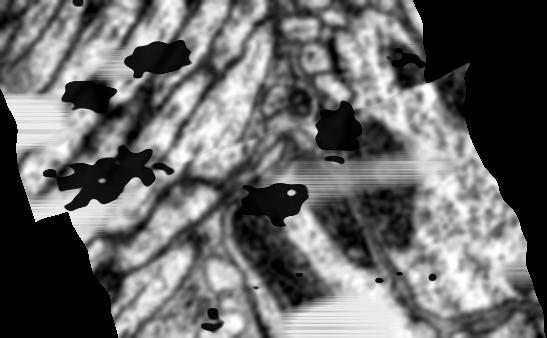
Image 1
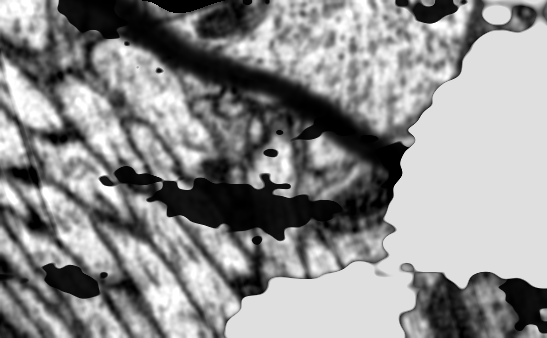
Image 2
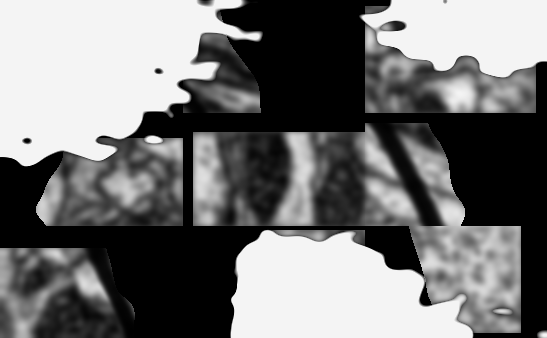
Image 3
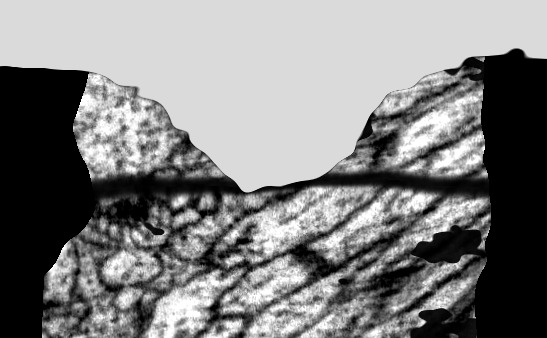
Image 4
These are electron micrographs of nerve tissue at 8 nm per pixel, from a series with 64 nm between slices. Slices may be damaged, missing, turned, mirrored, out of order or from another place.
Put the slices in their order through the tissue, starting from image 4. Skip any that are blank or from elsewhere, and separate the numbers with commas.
4, 3, 2, 1

